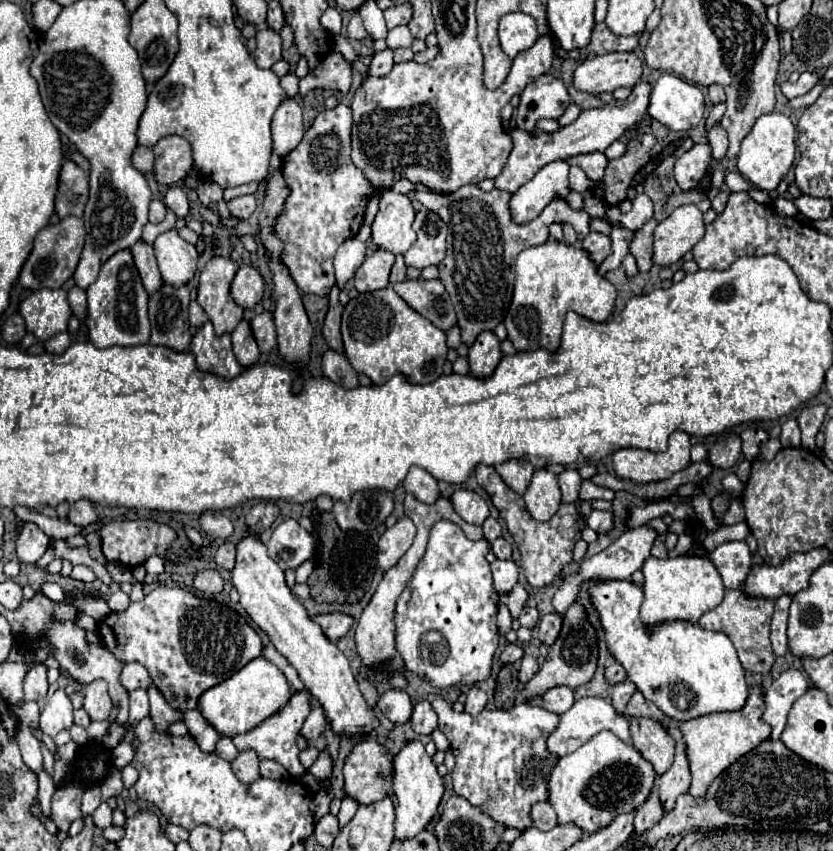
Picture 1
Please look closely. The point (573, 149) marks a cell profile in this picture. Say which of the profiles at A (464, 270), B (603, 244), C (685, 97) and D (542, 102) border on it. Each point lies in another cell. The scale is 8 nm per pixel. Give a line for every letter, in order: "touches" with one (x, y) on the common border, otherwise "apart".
A: touches (503, 190)
B: apart
C: touches (648, 100)
D: touches (524, 129)

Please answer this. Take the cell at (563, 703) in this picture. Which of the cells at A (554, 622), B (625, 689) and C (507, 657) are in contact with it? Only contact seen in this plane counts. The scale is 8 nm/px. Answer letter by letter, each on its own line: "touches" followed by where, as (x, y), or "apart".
A: apart
B: apart
C: apart

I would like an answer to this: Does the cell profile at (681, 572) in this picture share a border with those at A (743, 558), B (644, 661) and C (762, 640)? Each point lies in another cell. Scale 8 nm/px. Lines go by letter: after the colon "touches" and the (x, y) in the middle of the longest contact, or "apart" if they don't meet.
A: touches (714, 566)
B: touches (660, 621)
C: touches (713, 607)

